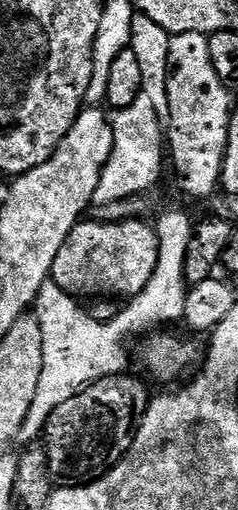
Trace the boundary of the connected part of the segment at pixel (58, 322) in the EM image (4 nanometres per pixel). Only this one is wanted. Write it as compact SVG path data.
M178 211L164 213L154 224L158 258L152 272L152 280L119 309L111 322L97 322L93 313L81 306L75 295L64 292L53 280L40 288L32 310L40 324L40 336L44 336L44 368L40 372L40 384L36 388L36 400L22 425L21 441L33 443L34 438L46 429L46 421L64 400L72 400L81 387L90 385L95 378L107 378L121 374L126 366L126 341L137 334L149 335L157 331L161 322L179 322L184 319L184 304L188 283L184 276L184 259L193 226L192 218Z

